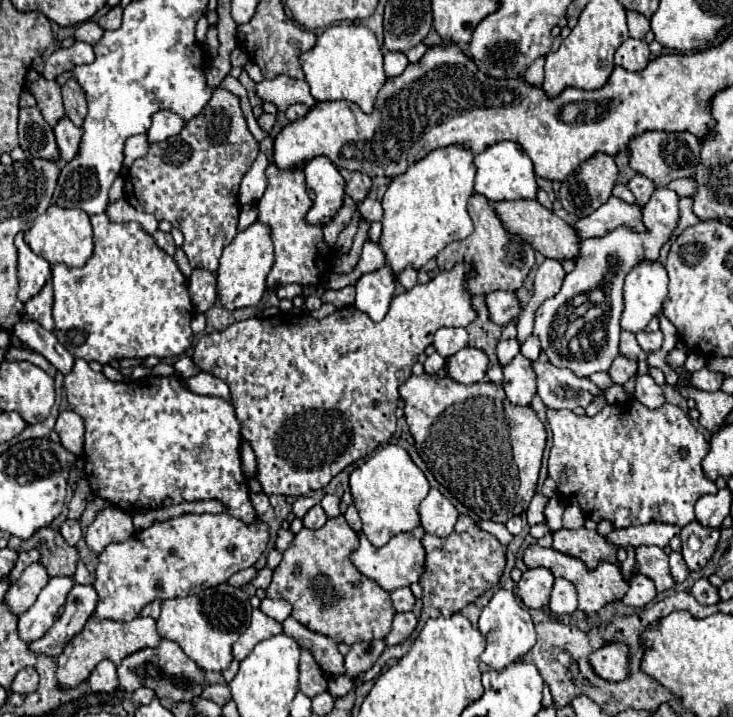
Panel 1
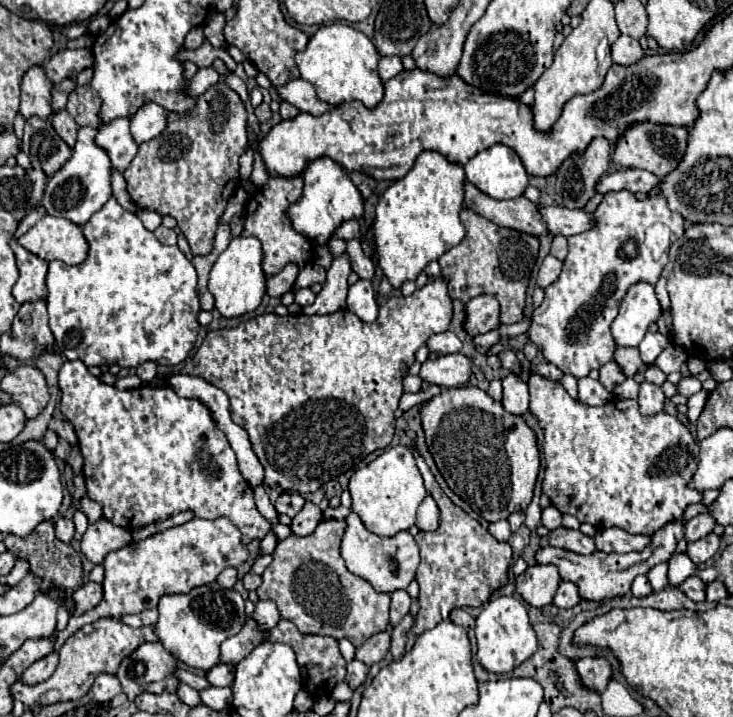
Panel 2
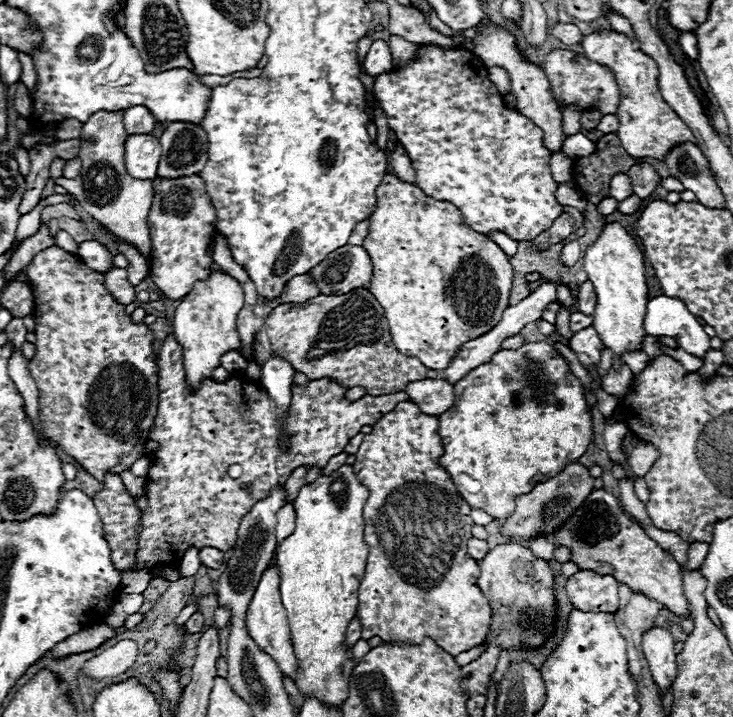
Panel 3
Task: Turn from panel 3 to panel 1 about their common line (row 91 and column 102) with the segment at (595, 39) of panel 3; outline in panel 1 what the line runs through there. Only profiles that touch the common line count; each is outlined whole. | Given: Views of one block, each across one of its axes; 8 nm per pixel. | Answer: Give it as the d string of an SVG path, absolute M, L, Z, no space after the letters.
M92 616L84 630L74 636L70 640L70 644L66 644L64 652L58 656L58 682L60 686L64 688L72 688L72 686L78 686L80 682L88 680L90 672L94 670L94 666L108 658L110 662L114 662L116 666L130 654L138 652L138 650L144 650L144 648L156 648L158 644L162 642L160 634L156 632L156 620L154 618L144 618L144 616L138 616L130 622L116 622L116 620L100 620L96 616Z

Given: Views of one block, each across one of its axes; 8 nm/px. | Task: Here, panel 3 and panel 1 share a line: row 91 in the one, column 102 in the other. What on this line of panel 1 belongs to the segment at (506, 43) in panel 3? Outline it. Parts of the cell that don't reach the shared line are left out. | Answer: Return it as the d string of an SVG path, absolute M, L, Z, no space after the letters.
M104 508L86 530L86 542L92 552L100 554L108 544L128 540L134 534L132 516L122 508Z

